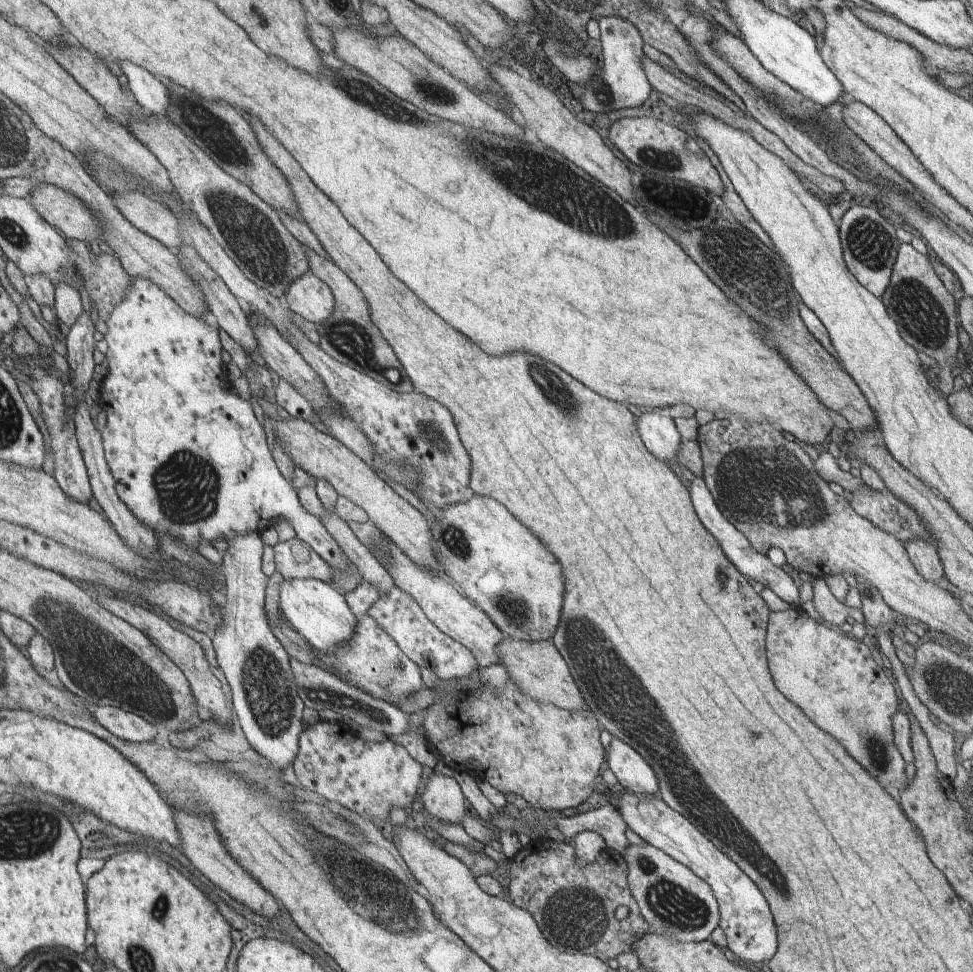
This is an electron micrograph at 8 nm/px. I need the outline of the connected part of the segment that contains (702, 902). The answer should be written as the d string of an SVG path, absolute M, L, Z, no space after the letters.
M629 844L623 855L629 863L628 879L633 890L633 896L645 919L650 922L652 929L657 933L667 934L679 941L698 942L705 941L719 926L719 904L714 896L711 886L694 874L685 864L678 862L669 854L662 852L651 844Z

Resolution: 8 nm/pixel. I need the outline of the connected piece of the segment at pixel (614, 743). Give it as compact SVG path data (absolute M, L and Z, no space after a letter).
M612 737L606 750L607 768L614 772L617 782L627 791L656 794L660 788L656 771L648 761L629 744Z

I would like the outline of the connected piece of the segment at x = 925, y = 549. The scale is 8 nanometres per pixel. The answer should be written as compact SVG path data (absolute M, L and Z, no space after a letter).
M916 537L906 541L904 546L912 564L926 580L944 582L944 567L934 544L922 537Z

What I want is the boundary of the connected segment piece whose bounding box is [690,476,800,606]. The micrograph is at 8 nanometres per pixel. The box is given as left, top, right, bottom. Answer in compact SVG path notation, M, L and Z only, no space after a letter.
M695 476L694 481L690 482L690 488L691 495L693 496L693 505L702 524L705 525L710 534L718 541L722 552L725 552L725 555L729 557L729 561L738 569L738 572L741 572L742 576L746 576L747 579L752 580L754 583L758 583L760 587L770 588L772 592L775 592L776 596L779 596L782 600L788 602L788 604L799 606L799 588L794 585L792 577L782 567L774 565L767 556L758 553L750 545L748 538L722 515L722 511L718 508L704 479Z

